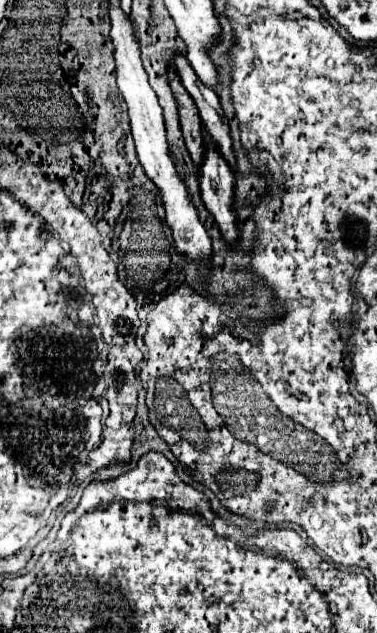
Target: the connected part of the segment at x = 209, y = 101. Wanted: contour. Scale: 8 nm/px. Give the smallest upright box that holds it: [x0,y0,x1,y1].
[176,55,238,173]

